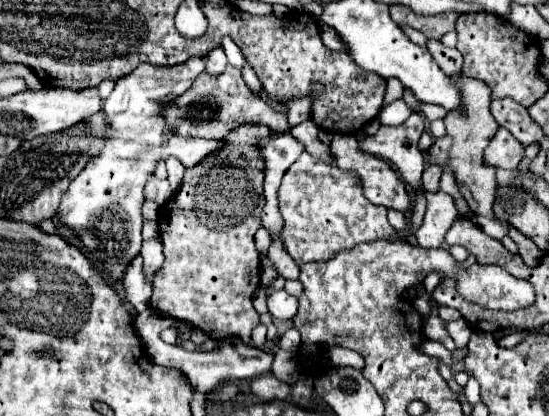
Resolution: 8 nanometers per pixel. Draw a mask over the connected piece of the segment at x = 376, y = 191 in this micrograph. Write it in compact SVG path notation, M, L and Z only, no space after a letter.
M334 134L334 140L330 144L334 156L336 156L336 166L340 170L346 170L346 172L356 172L356 176L360 178L362 186L364 186L364 196L372 202L372 204L378 204L378 206L386 206L386 208L394 208L394 210L400 210L400 212L410 212L410 196L404 188L404 182L398 180L398 174L390 168L388 162L384 162L382 158L376 158L372 154L366 154L358 148L358 142L352 134Z

